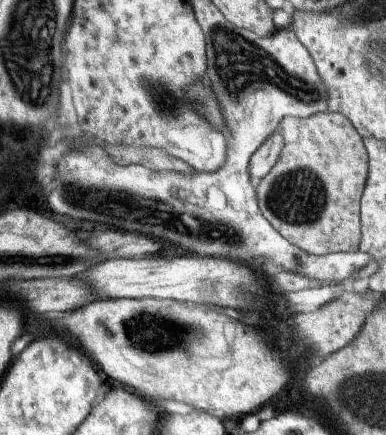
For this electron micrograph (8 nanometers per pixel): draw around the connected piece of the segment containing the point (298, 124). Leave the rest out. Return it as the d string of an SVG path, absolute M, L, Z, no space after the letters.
M318 112L310 117L286 116L277 125L284 147L278 161L255 187L258 207L262 217L293 246L316 256L328 253L358 250L360 243L360 218L358 201L366 183L366 149L362 138L350 121L339 113Z

